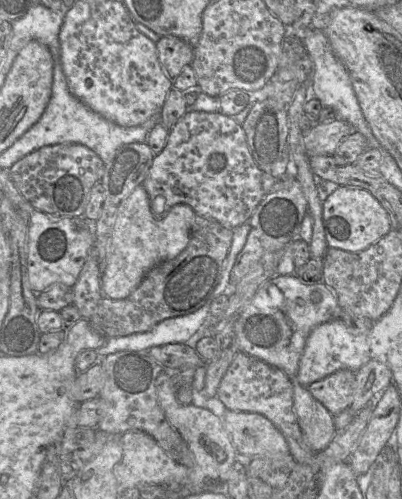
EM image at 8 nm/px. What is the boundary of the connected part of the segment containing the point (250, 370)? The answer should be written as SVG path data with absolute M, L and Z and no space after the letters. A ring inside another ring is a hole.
M239 350L221 379L216 397L227 410L253 412L265 416L284 436L296 463L313 462L317 452L312 451L303 439L294 411L293 385L283 371Z

